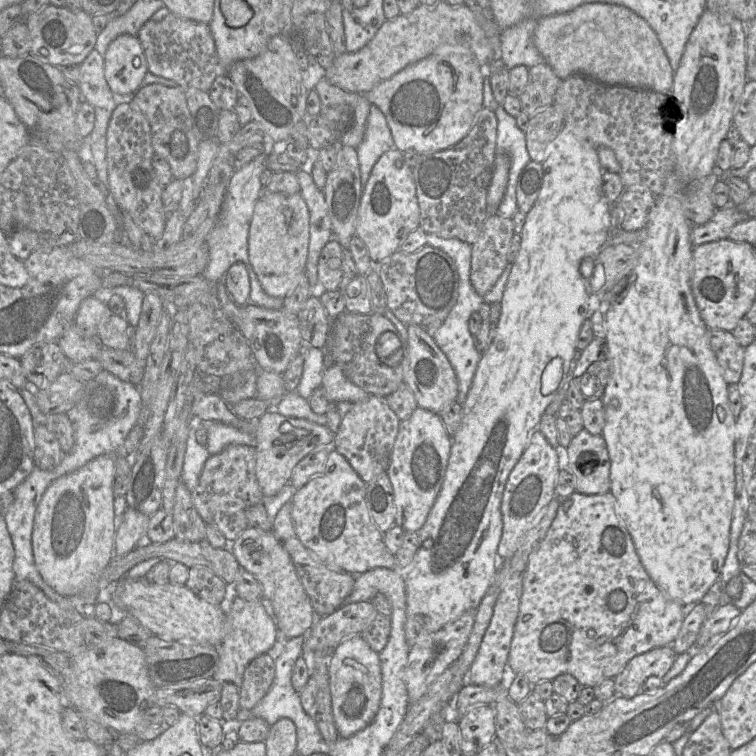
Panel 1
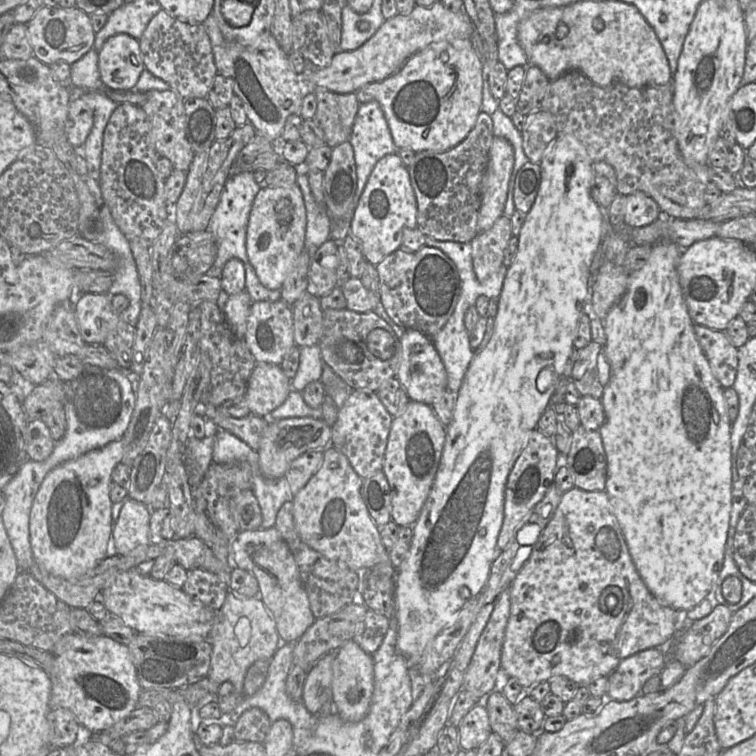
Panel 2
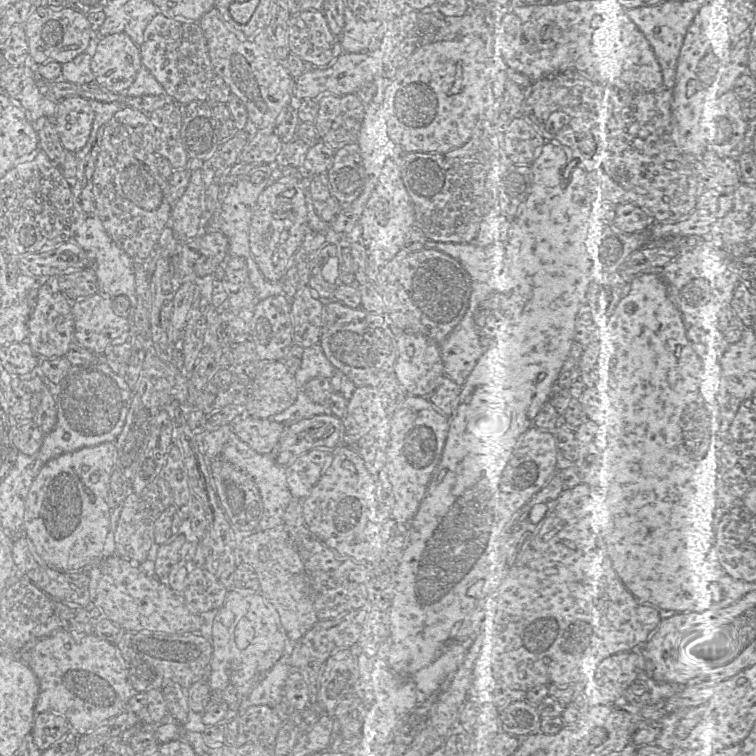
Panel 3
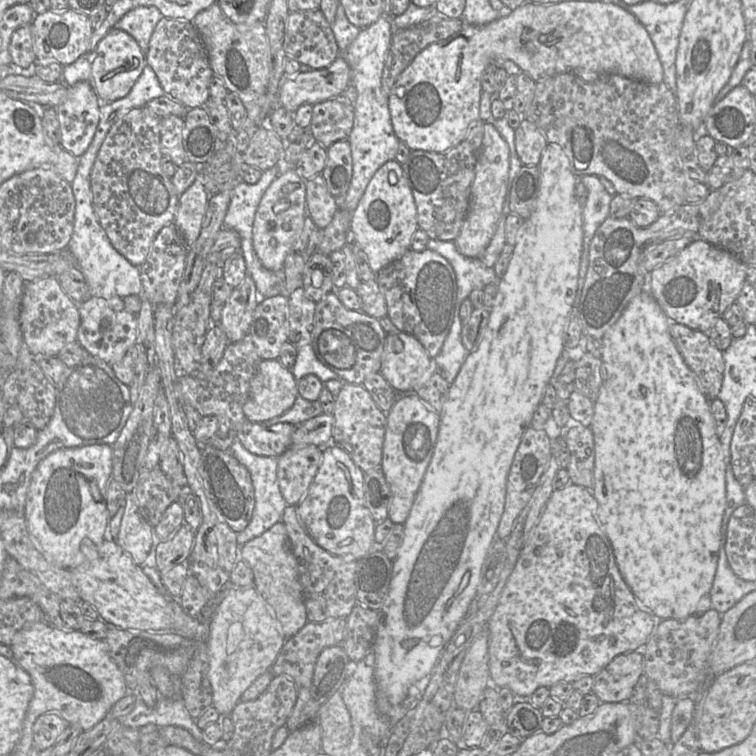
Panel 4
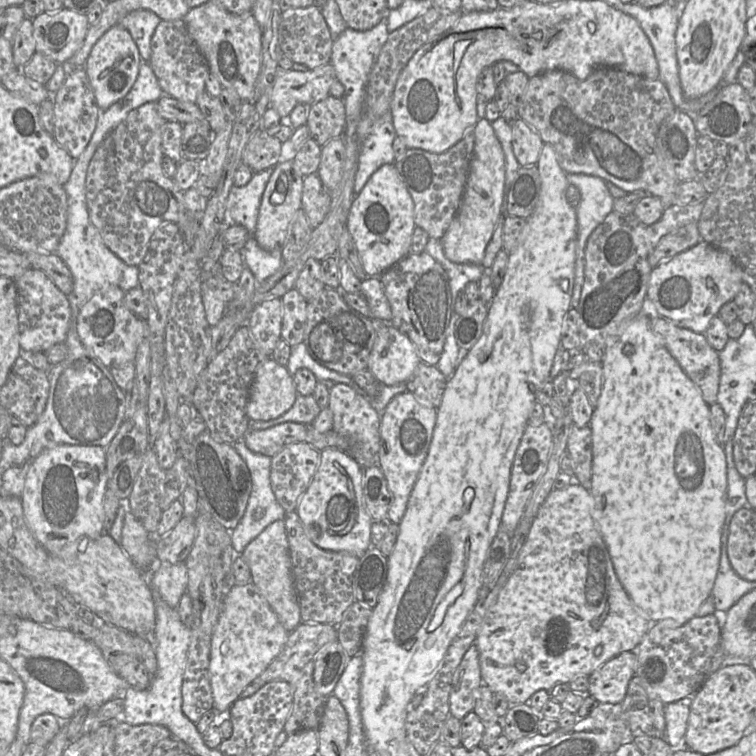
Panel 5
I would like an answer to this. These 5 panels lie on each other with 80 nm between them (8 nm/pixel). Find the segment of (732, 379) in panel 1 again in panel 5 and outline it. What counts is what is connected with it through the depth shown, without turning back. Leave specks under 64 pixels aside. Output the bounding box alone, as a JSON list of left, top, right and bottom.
[650,314,721,406]

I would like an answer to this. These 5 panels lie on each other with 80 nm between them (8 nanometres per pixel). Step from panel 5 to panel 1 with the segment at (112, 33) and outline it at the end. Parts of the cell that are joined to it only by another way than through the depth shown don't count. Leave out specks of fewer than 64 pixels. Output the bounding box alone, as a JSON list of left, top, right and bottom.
[104,34,148,99]

